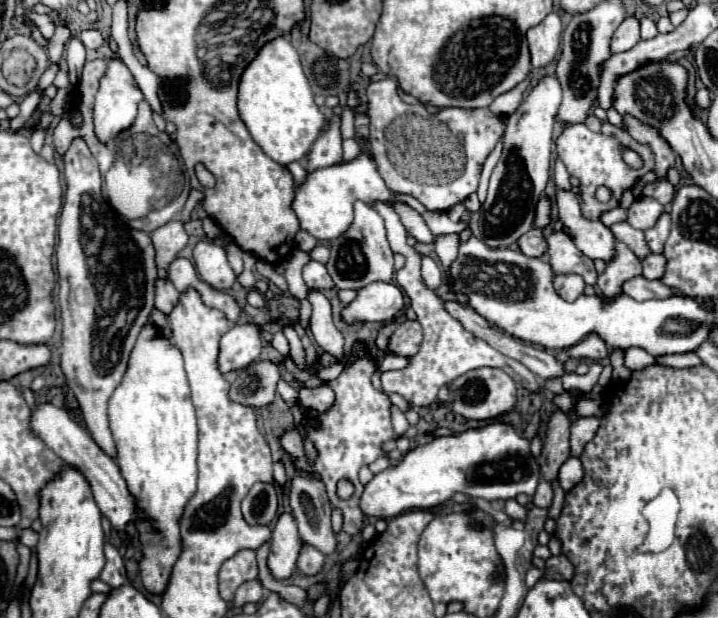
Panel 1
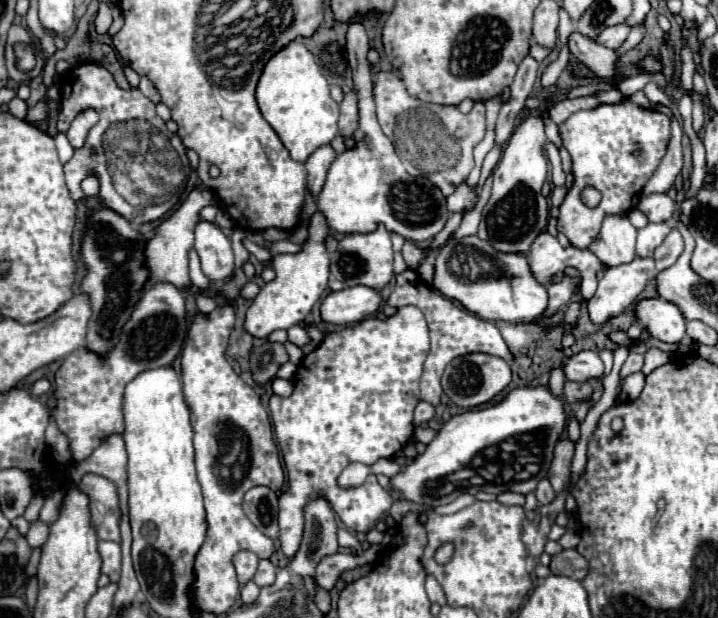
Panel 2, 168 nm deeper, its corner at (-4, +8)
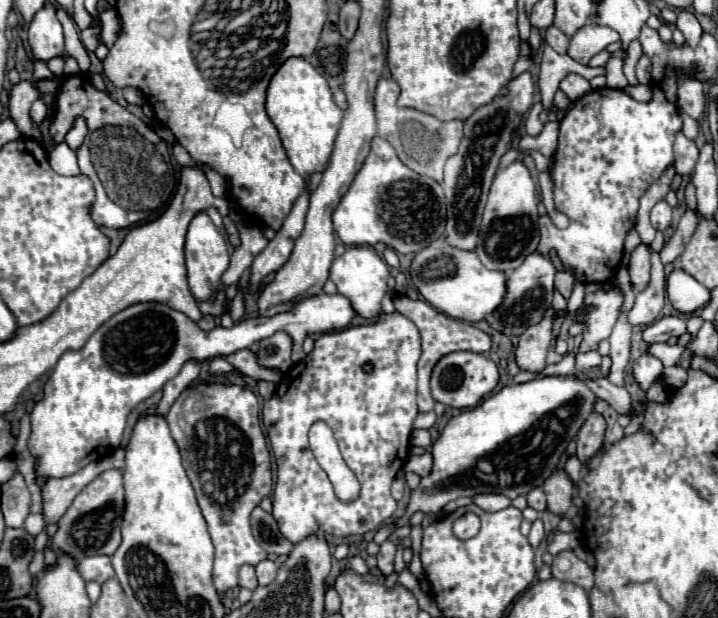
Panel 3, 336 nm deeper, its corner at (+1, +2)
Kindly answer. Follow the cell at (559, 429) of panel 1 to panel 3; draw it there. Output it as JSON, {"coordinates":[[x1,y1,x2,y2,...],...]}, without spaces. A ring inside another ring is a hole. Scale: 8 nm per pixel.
{"coordinates":[[555,471,551,479,543,485,547,495,547,509,555,515,565,515,571,509,573,501,573,483,569,481,565,471]]}

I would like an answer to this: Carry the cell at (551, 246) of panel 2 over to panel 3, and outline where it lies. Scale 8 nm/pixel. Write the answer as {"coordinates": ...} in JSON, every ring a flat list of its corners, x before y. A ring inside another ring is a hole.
{"coordinates":[[537,251,531,253,521,267,517,267,515,271,511,271,507,275,507,293,503,303,485,317,485,321,491,325,491,329,507,335,507,337,519,337,525,329,529,329,531,325,537,325,547,307,551,305,553,299,553,277,555,277,555,267,549,259,545,259,543,255,539,255]]}

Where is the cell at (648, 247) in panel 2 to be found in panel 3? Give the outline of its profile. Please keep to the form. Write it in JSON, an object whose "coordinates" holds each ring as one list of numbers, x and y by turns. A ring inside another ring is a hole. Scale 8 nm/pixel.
{"coordinates":[[641,243,633,253,629,261,629,273,631,273,631,285,635,291,643,291,649,285,649,249]]}

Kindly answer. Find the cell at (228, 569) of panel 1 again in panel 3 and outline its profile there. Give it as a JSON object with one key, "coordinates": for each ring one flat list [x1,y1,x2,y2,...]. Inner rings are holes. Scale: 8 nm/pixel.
{"coordinates":[[243,565,239,569,239,585,247,587,247,589,257,589,257,575,255,575,255,567,251,565]]}

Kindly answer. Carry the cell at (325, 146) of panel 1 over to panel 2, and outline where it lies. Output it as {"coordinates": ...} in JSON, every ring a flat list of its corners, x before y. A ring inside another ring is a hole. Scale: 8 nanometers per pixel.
{"coordinates":[[324,145,318,147,306,161,306,169,308,169,308,189,318,195,318,191,324,185,324,177,328,173,328,165,332,163,332,159,336,157,336,151,332,149,332,145]]}

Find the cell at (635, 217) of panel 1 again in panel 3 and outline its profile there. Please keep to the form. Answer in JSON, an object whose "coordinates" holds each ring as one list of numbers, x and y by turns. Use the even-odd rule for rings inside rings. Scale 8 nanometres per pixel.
{"coordinates":[[659,201,651,211,651,225,659,231,665,231,671,225,671,207,665,201]]}

